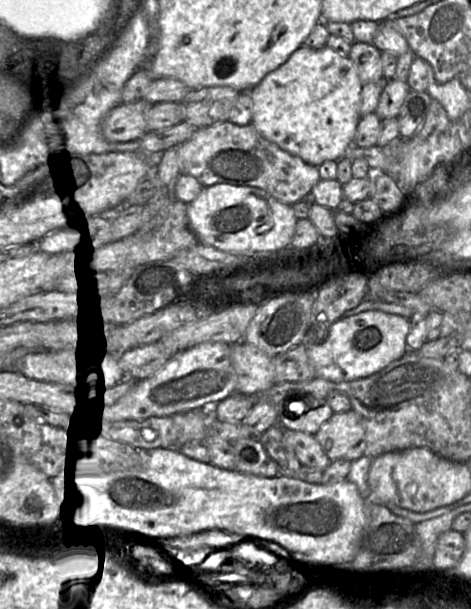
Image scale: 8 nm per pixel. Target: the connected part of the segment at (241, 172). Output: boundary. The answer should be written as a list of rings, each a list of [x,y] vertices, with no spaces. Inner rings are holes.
[[[228,120],[199,128],[188,141],[173,148],[177,148],[180,173],[184,172],[195,177],[204,187],[219,183],[256,187],[290,206],[310,194],[314,185],[320,180],[316,166],[306,163],[301,158],[284,151],[275,143],[265,139],[253,123],[236,125]]]

